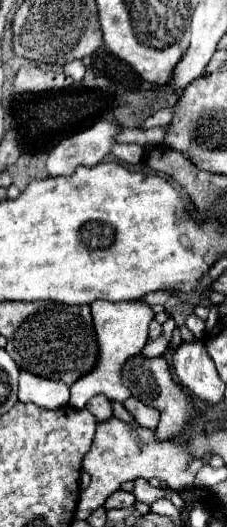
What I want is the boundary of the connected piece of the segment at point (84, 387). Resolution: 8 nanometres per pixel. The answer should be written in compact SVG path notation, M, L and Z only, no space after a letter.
M135 300L135 302L123 302L123 304L103 304L103 302L93 302L91 304L91 314L93 314L93 324L95 324L95 332L97 332L97 342L99 342L99 364L95 366L93 372L89 372L87 376L81 376L79 382L75 382L71 386L71 408L81 410L85 408L87 400L97 396L97 394L105 394L109 400L115 402L125 402L131 392L127 386L123 386L121 382L121 366L125 364L127 358L137 356L145 342L147 342L147 330L149 330L149 322L155 318L151 306L143 300Z

